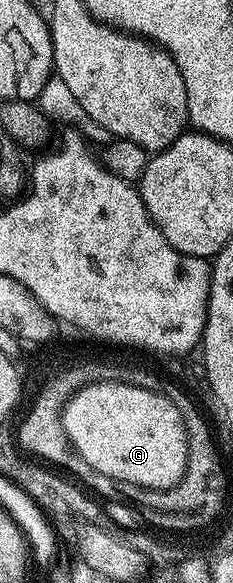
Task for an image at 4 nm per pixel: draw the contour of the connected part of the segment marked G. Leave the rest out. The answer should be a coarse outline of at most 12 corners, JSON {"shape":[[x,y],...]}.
{"shape":[[90,381],[63,433],[97,472],[169,489],[185,472],[166,394]]}

